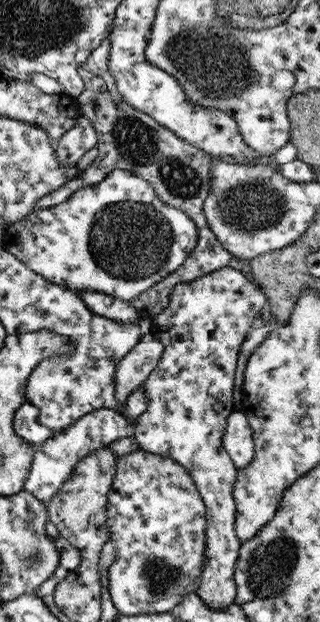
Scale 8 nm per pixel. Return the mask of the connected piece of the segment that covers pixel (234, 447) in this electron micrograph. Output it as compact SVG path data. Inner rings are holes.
M242 408L231 413L223 445L238 468L247 467L255 459L255 432Z

